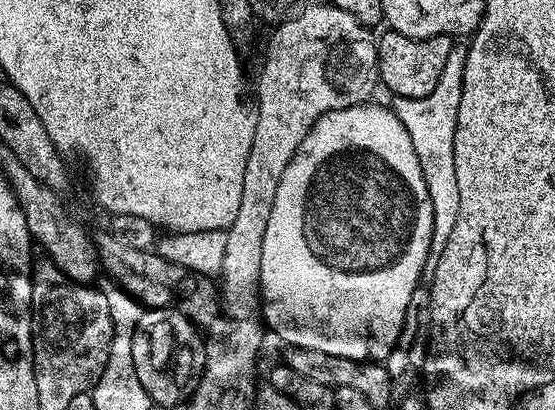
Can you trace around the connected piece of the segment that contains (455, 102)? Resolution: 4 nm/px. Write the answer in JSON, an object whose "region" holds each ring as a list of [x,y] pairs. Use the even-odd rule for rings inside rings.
{"region":[[[455,45],[450,49],[446,68],[438,84],[425,97],[398,98],[395,110],[399,121],[411,137],[411,145],[419,157],[421,172],[429,187],[429,200],[433,206],[433,237],[444,245],[451,229],[455,229],[455,217],[459,217],[459,185],[455,181],[455,121],[459,117],[459,97],[463,89],[463,69],[466,48]]]}

